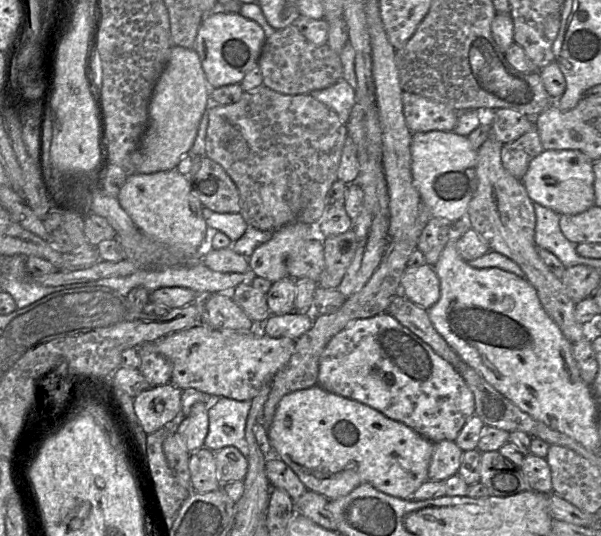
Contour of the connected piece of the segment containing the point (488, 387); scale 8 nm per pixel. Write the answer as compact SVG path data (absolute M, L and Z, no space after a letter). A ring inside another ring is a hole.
M461 363L458 373L473 393L475 415L485 425L508 432L522 431L530 435L532 429L540 423L513 404L467 363Z

